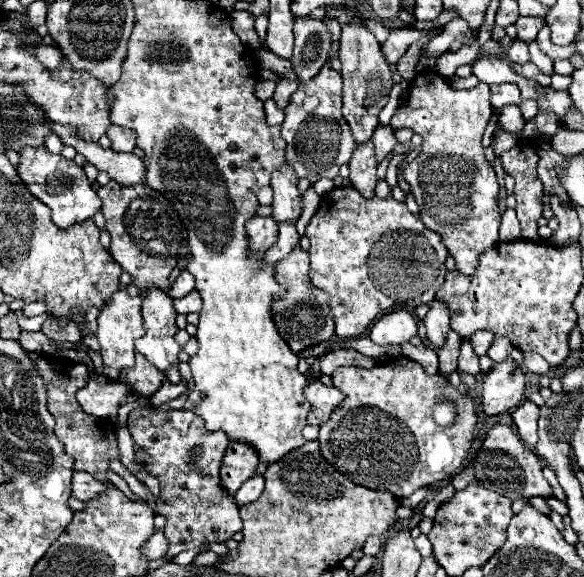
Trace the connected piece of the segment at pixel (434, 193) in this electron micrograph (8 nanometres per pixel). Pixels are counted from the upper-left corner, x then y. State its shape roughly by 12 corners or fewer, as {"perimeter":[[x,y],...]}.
{"perimeter":[[414,79],[390,121],[424,139],[402,173],[472,275],[498,245],[482,133],[490,87]]}

